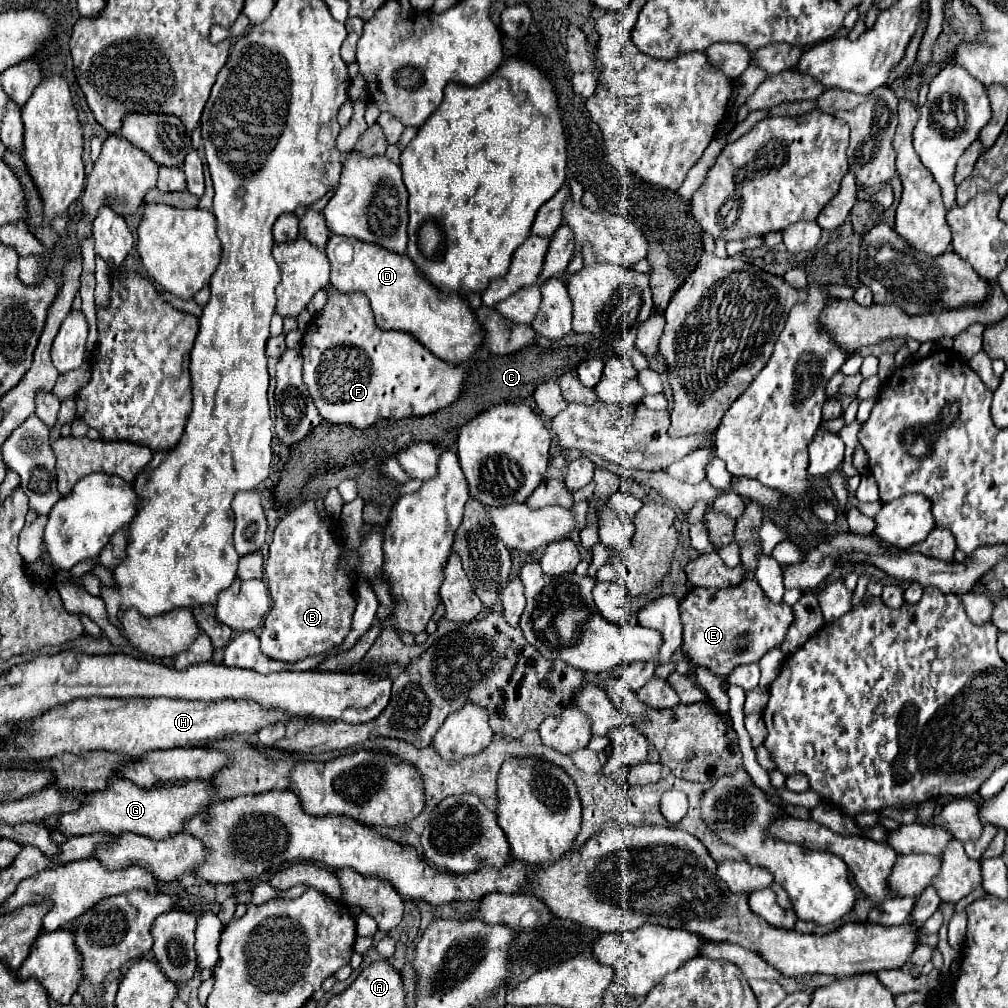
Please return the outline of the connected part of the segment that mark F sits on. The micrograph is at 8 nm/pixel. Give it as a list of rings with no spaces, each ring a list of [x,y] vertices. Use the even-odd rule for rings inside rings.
[[[331,284],[325,286],[325,290],[327,290],[327,302],[321,314],[311,320],[301,346],[303,382],[307,384],[309,394],[321,418],[333,424],[367,428],[383,418],[401,420],[409,416],[425,416],[429,412],[449,406],[459,396],[467,372],[465,364],[449,364],[439,360],[407,332],[377,328],[365,294],[337,292]]]

